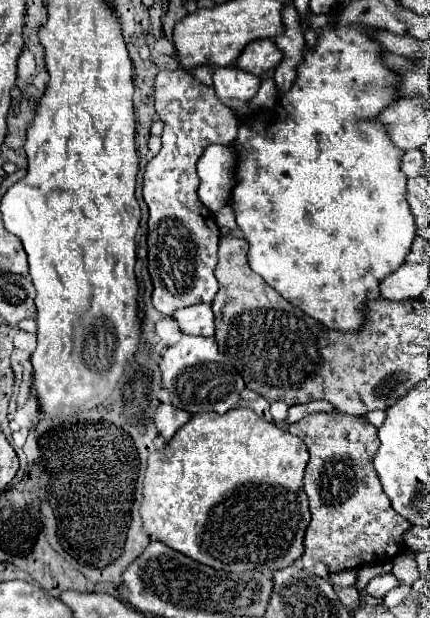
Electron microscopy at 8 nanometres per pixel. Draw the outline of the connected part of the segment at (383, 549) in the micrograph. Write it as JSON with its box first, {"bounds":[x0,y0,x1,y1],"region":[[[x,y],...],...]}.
{"bounds":[288,413,410,573],"region":[[[312,413],[298,423],[292,423],[288,433],[300,437],[310,451],[304,489],[310,501],[312,521],[306,529],[306,551],[300,565],[306,571],[312,571],[314,563],[322,561],[332,573],[338,573],[360,565],[394,559],[404,547],[402,535],[408,531],[410,523],[402,515],[396,515],[388,503],[388,495],[384,495],[372,465],[378,451],[376,427],[372,427],[366,417]]]}

